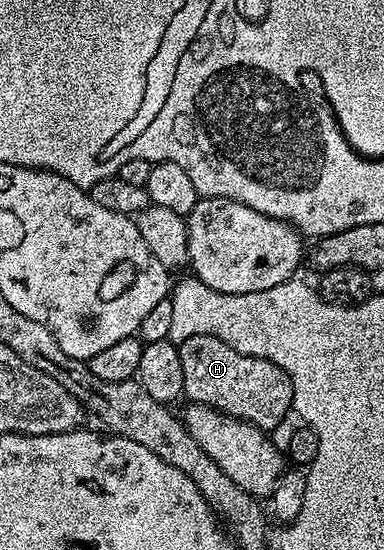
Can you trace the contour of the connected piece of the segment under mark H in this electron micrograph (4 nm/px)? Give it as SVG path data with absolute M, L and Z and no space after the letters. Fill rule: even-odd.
M190 336L190 340L179 343L179 348L182 356L183 397L188 402L213 406L215 410L251 422L265 432L272 432L287 414L293 413L290 376L286 376L278 364L238 352L214 336Z

